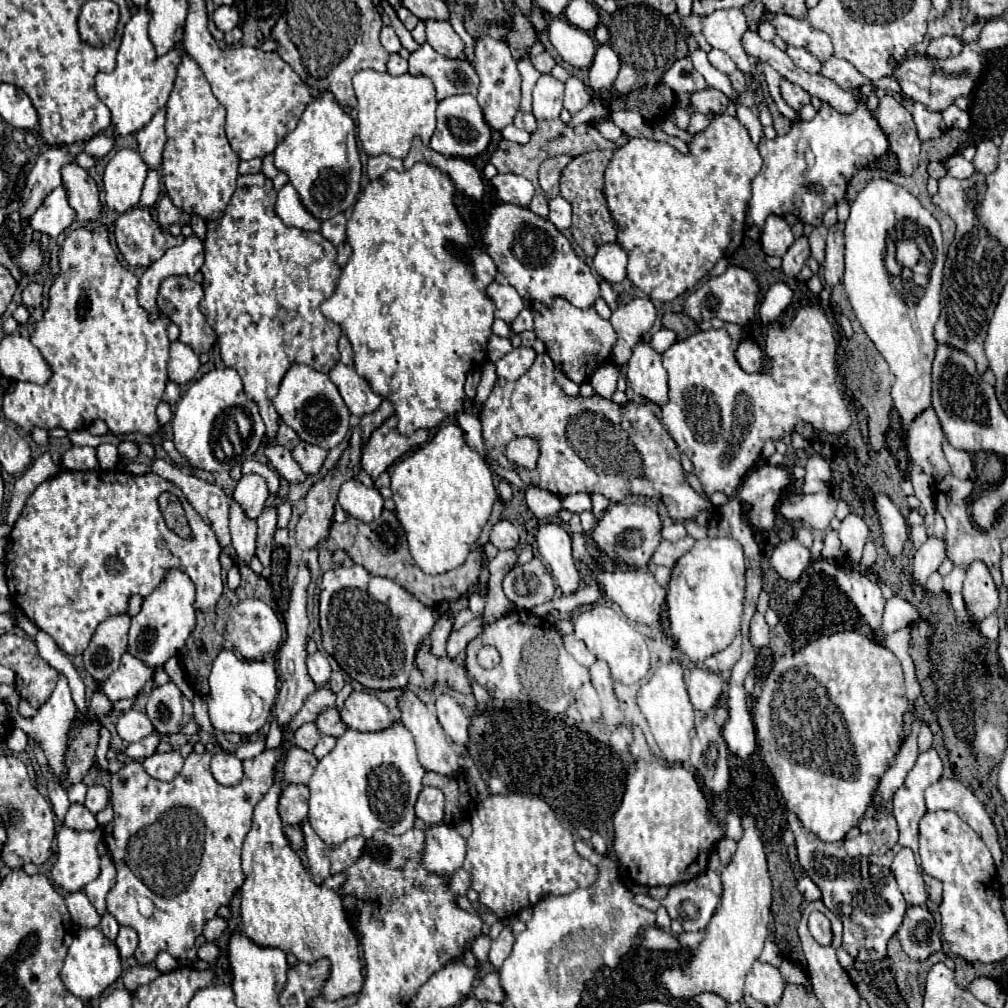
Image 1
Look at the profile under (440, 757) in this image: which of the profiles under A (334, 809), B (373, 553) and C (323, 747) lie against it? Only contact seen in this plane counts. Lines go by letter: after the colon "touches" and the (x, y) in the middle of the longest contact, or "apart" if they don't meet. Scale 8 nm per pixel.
A: touches (414, 744)
B: apart
C: apart

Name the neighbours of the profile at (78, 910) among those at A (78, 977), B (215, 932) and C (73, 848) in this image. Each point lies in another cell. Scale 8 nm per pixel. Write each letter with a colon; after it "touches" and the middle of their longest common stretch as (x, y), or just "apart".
A: touches (88, 927)
B: apart
C: touches (73, 892)

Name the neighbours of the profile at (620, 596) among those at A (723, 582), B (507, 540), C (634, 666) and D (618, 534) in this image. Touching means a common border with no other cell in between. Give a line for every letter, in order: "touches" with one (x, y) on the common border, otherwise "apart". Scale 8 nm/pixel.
A: touches (665, 597)
B: apart
C: touches (612, 605)
D: touches (633, 568)

